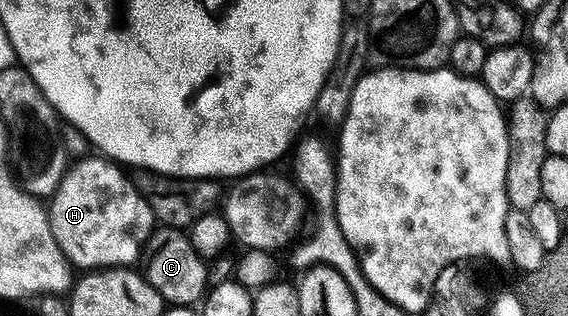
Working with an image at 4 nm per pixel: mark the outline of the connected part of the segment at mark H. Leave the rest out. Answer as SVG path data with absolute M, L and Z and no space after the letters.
M101 155L84 156L67 168L58 189L49 198L50 230L60 251L64 251L67 261L75 270L97 271L133 266L134 260L137 257L139 260L143 252L147 237L155 228L154 213L140 195L137 184L122 173L125 173L123 166Z

